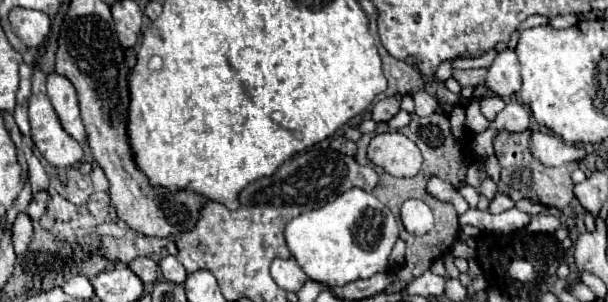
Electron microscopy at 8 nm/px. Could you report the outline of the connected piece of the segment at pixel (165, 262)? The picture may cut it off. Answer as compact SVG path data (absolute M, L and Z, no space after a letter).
M166 255L164 259L160 259L158 265L160 265L160 271L162 271L166 281L172 281L172 283L184 283L186 281L186 271L174 255Z

